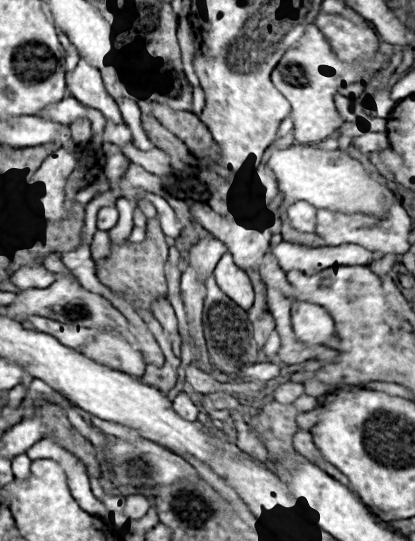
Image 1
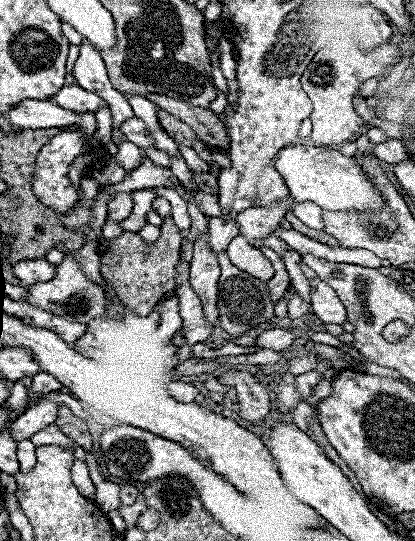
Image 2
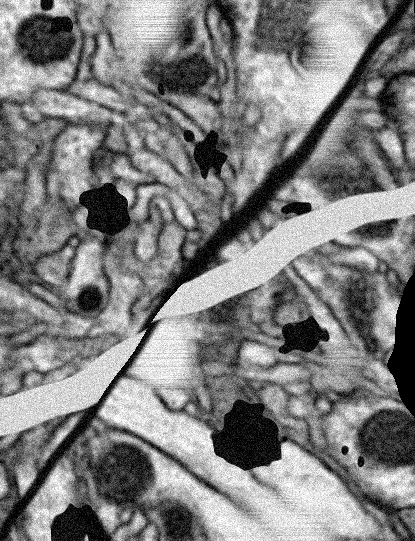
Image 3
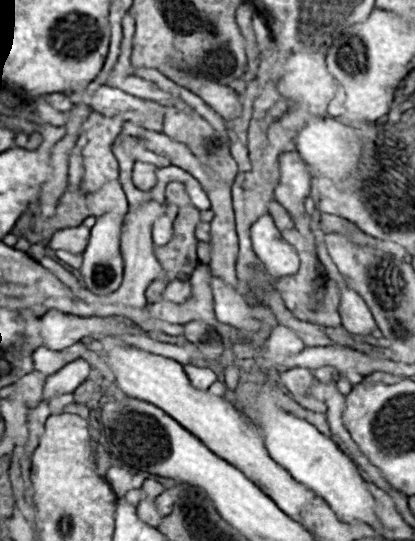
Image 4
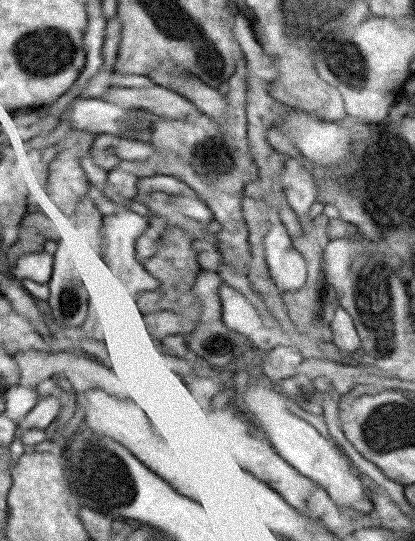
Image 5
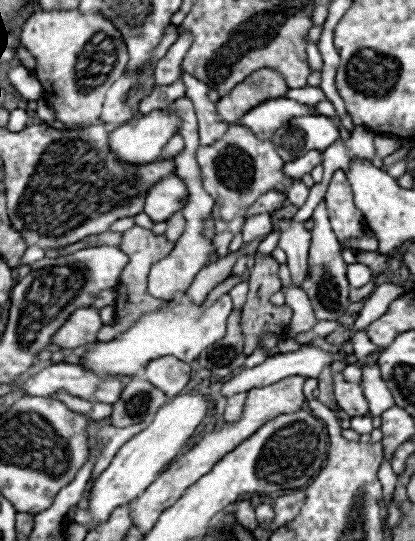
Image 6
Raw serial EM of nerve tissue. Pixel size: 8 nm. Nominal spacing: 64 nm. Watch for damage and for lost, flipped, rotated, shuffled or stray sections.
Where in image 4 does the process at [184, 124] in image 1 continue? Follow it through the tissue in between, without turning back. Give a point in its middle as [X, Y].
[225, 101]

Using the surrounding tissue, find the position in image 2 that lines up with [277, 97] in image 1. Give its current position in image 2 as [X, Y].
[303, 98]

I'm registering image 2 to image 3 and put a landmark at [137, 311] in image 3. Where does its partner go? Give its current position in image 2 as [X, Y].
[131, 320]

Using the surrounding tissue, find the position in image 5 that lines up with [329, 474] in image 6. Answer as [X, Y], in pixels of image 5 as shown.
[60, 489]

